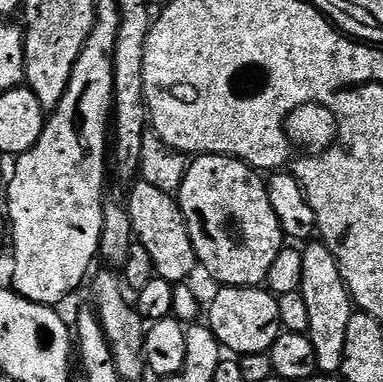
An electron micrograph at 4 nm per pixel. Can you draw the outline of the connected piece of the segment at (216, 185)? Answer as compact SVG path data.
M196 155L190 160L185 181L177 192L177 202L193 241L196 260L220 284L228 287L257 287L267 282L269 268L277 253L285 246L285 236L269 205L269 193L264 176L254 167L234 159L232 155Z

